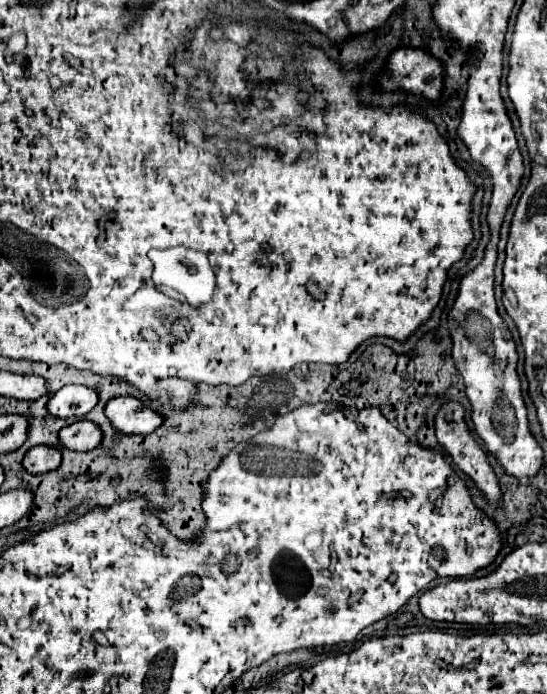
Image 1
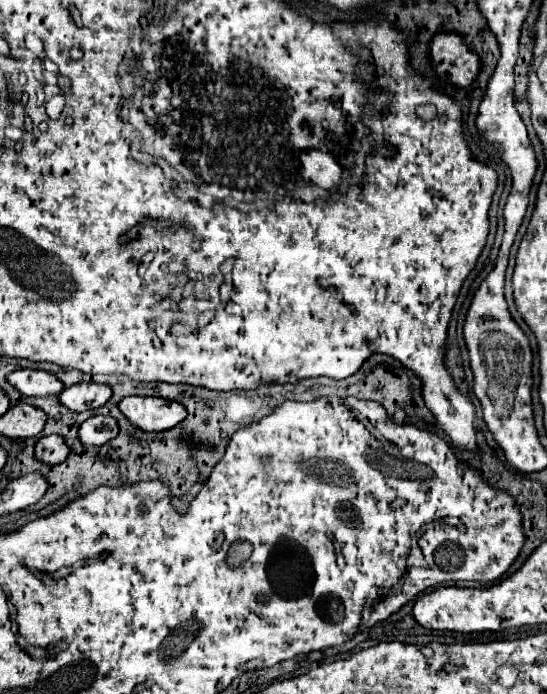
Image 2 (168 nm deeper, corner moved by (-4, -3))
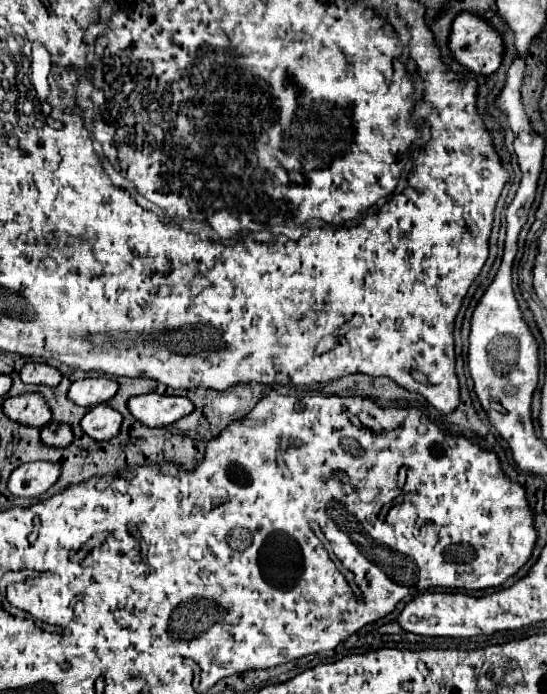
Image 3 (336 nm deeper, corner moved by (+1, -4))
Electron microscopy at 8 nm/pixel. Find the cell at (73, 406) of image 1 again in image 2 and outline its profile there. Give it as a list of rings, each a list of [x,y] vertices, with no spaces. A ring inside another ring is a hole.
[[[80,382],[66,388],[58,398],[62,400],[62,404],[66,404],[66,408],[74,412],[86,412],[104,406],[110,396],[112,396],[112,388],[108,384]]]

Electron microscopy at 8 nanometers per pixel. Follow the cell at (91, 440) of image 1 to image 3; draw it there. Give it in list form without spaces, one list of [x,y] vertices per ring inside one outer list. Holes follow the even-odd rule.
[[[97,405],[93,407],[83,419],[81,419],[81,429],[97,439],[97,441],[109,441],[113,439],[117,433],[119,433],[119,427],[121,427],[121,415],[107,407],[107,405]]]

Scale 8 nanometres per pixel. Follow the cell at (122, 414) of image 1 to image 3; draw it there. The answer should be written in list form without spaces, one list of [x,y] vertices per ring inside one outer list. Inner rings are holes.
[[[157,393],[131,397],[127,403],[131,415],[147,427],[165,427],[193,411],[193,403],[187,397],[167,397]]]

